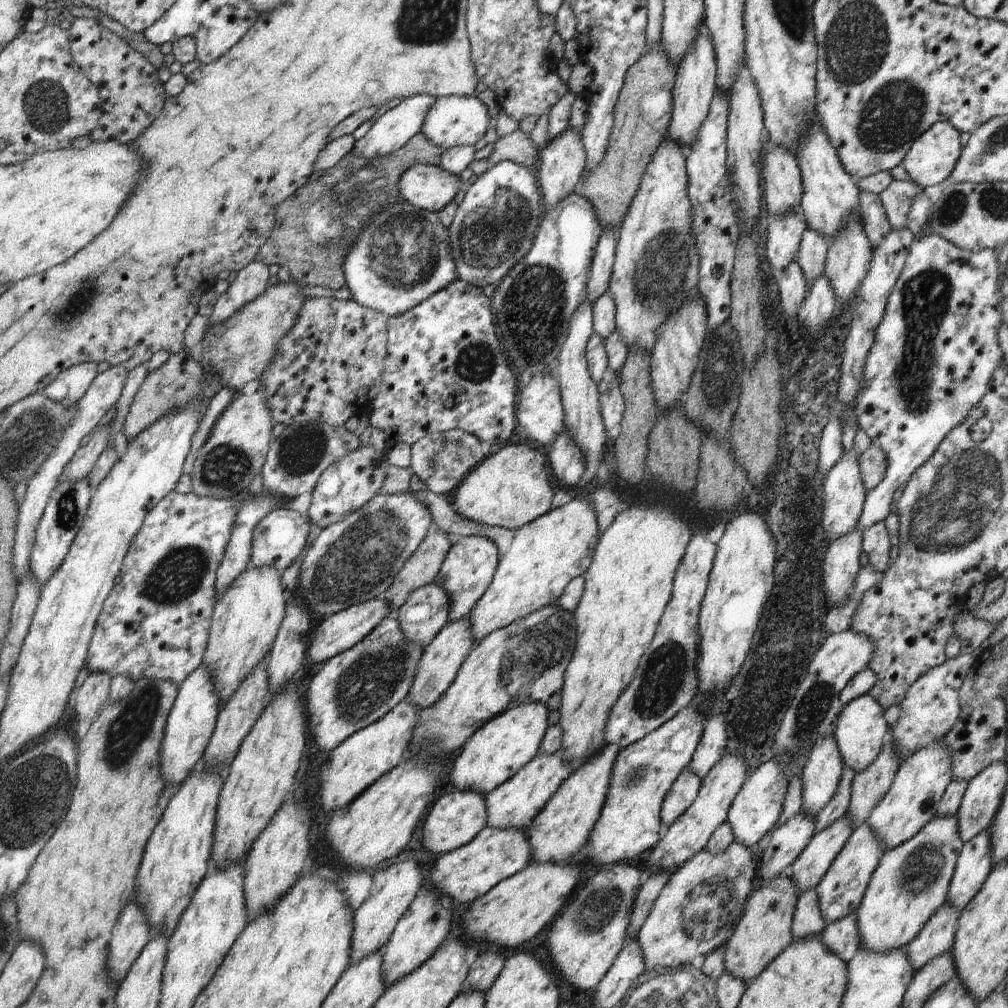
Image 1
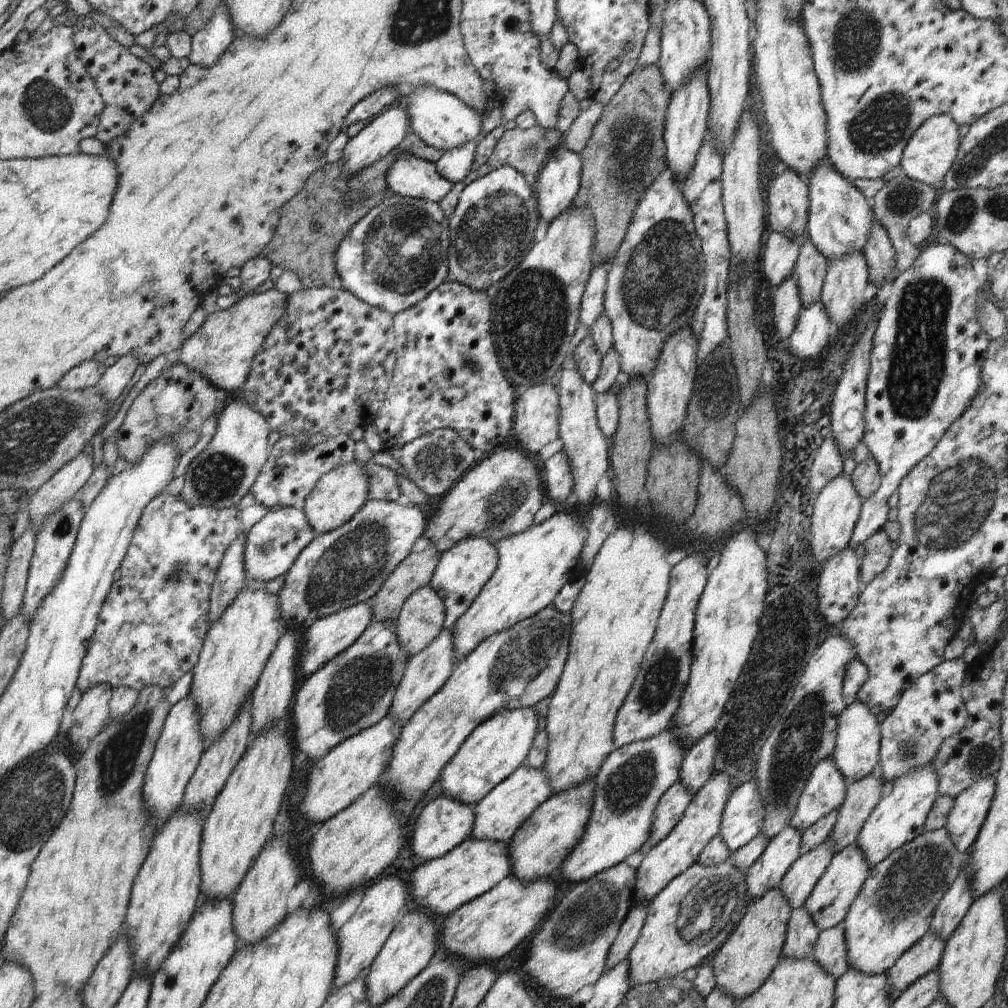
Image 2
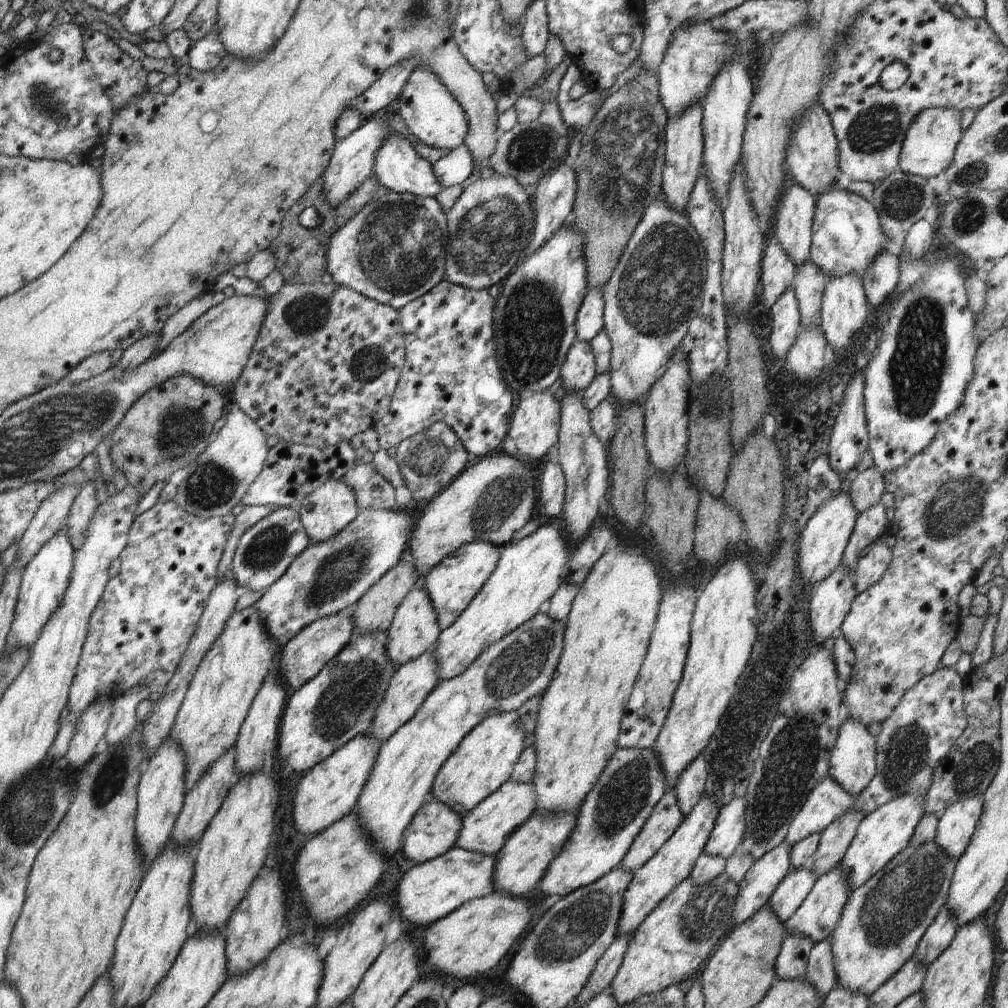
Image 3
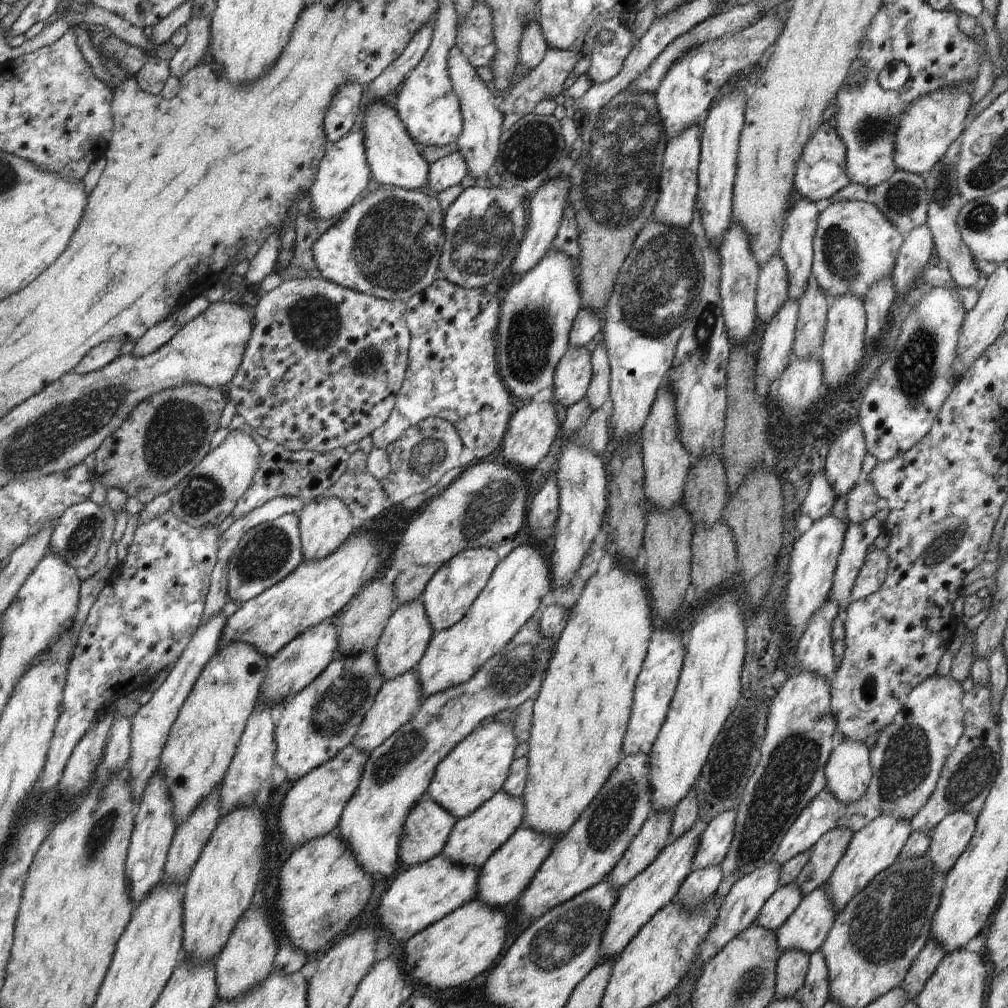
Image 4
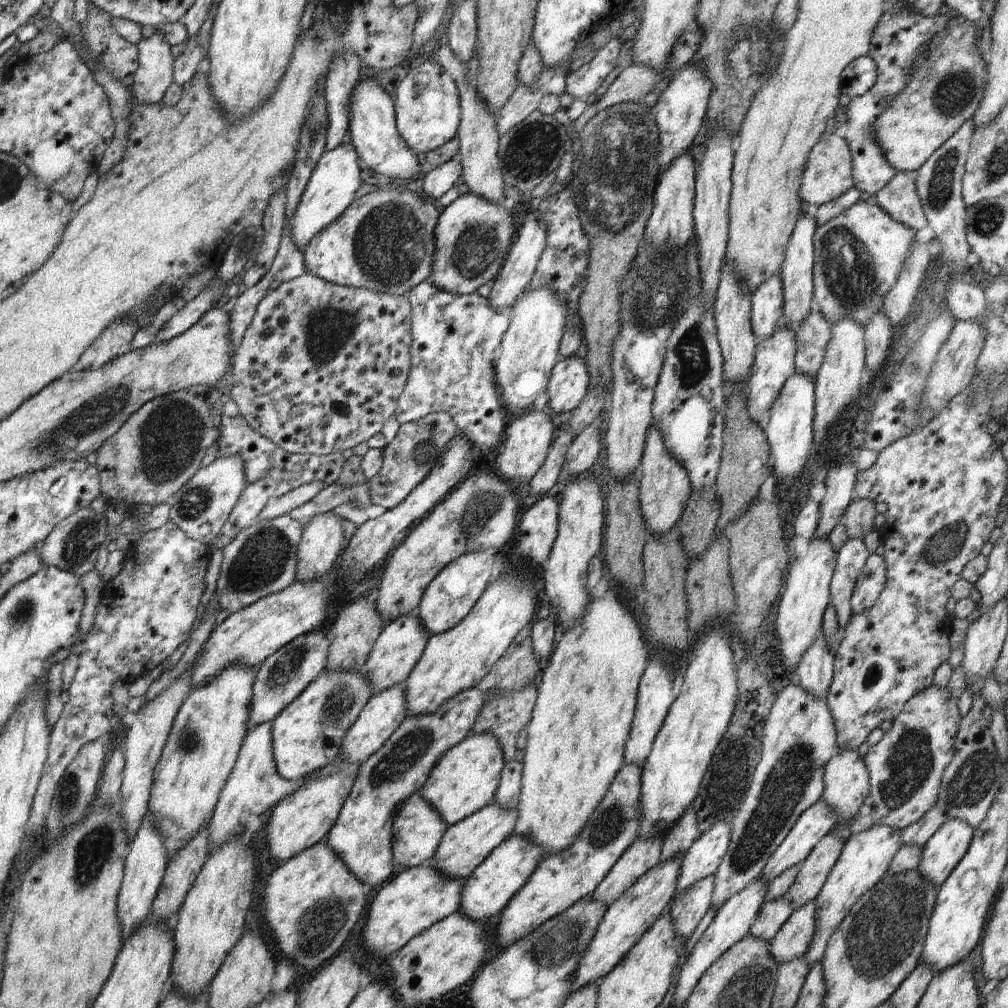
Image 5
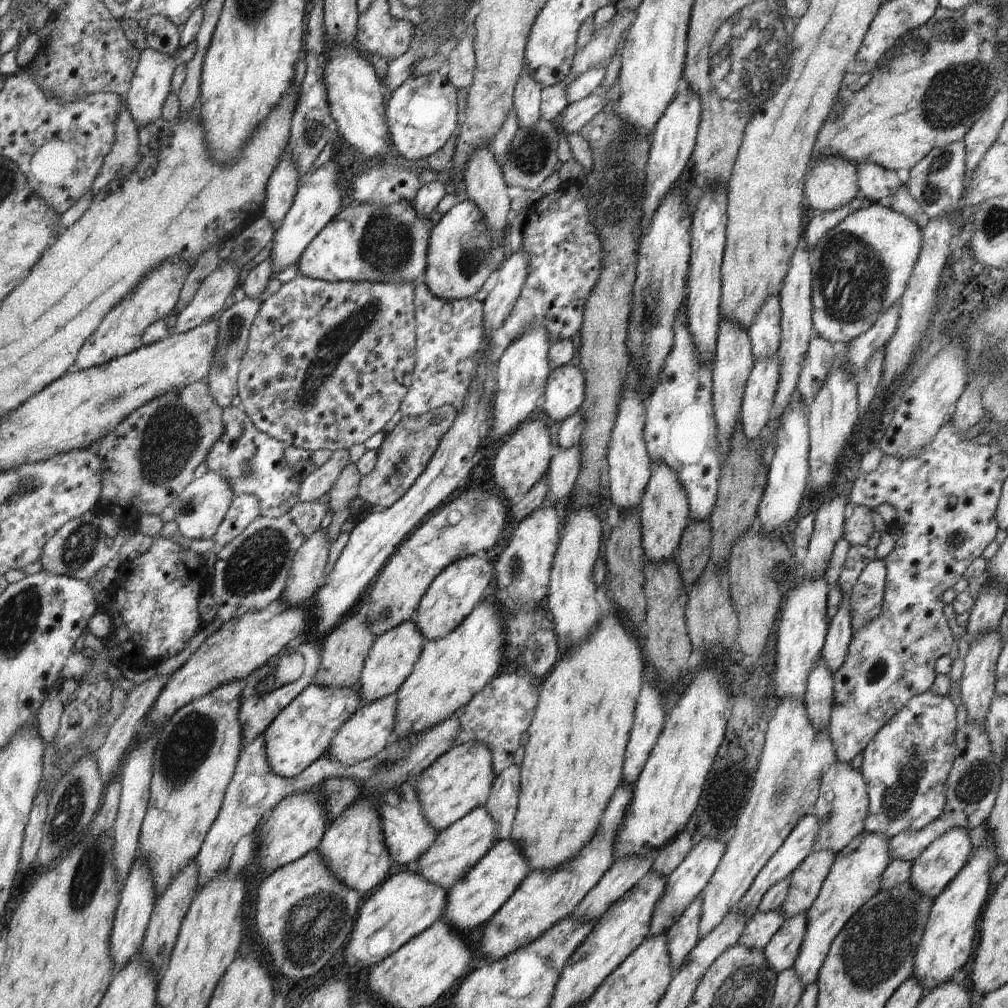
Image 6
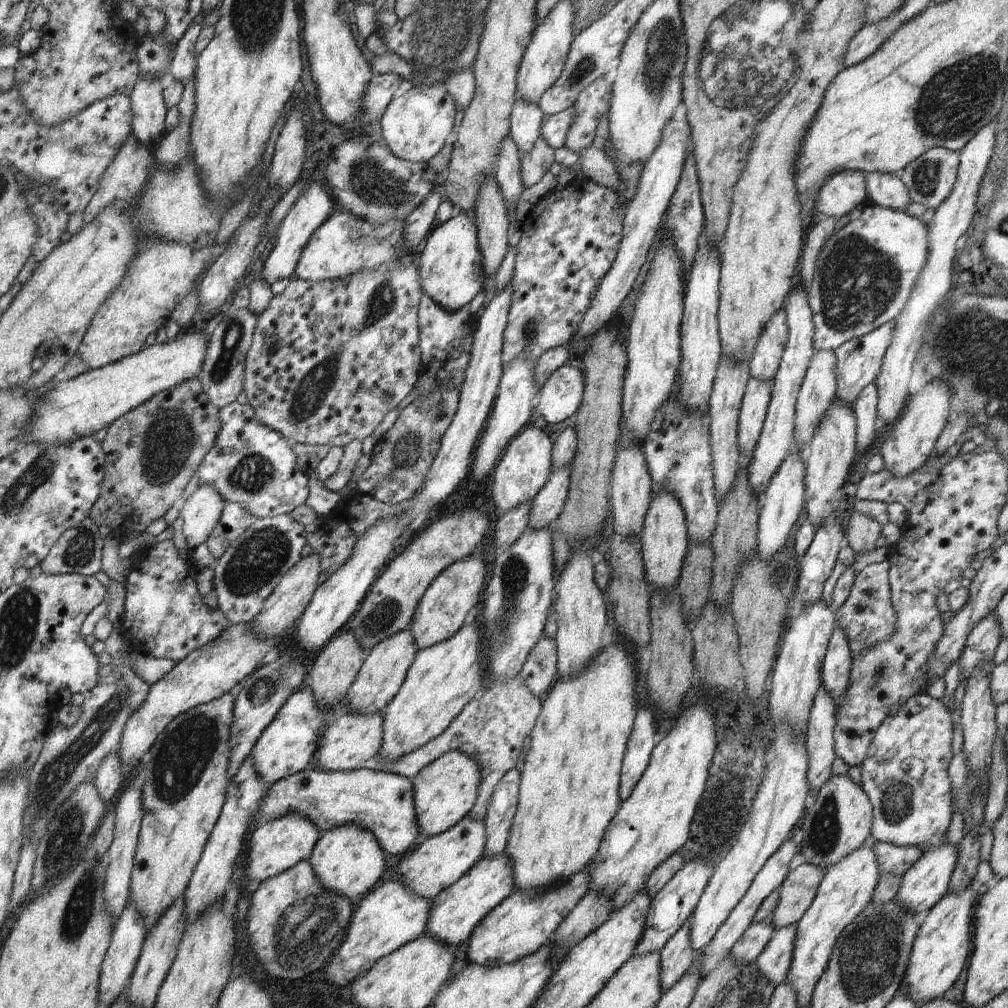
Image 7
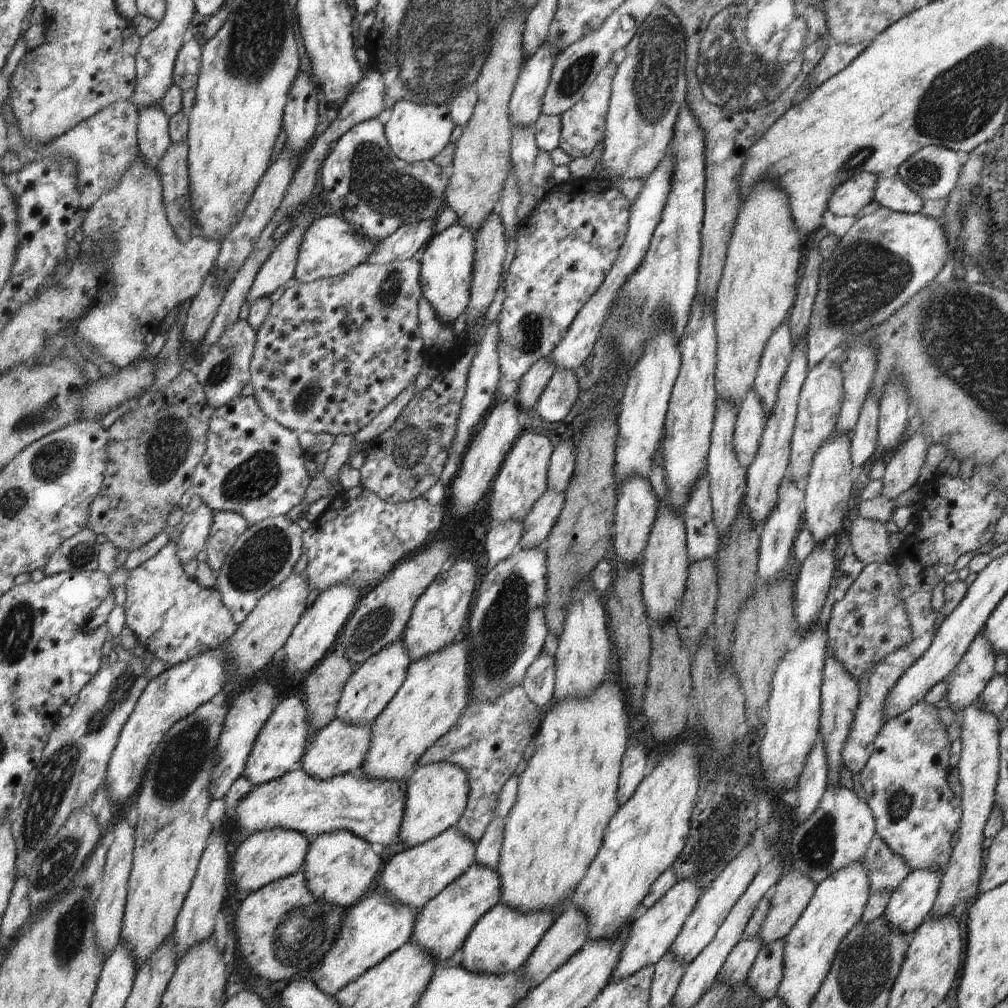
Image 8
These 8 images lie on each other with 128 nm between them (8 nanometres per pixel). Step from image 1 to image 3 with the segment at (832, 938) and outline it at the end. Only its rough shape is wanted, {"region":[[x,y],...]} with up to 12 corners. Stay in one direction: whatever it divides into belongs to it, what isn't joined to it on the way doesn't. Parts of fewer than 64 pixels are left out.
{"region":[[831,939],[814,944],[804,980],[822,997],[838,986]]}

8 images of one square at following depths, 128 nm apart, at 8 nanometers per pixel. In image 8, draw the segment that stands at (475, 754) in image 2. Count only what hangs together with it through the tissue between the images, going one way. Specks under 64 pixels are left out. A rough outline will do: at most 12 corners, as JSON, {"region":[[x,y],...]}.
{"region":[[437,761],[408,776],[399,838],[410,847],[453,828],[468,772]]}

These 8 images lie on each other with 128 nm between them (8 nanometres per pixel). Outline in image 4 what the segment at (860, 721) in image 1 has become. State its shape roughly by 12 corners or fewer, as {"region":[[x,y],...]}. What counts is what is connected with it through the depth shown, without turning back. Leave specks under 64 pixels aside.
{"region":[[846,740],[825,767],[842,804],[860,800],[873,776],[870,748]]}

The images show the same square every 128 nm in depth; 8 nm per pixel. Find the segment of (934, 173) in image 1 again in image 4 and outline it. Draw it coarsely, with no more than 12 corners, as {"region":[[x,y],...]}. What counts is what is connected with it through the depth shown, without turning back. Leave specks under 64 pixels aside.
{"region":[[971,91],[912,100],[894,131],[897,170],[925,176],[966,128]]}

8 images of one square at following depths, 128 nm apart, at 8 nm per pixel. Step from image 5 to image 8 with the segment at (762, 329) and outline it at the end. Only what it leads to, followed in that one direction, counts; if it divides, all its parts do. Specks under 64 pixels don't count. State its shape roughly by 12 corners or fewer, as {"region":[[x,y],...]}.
{"region":[[785,321],[768,338],[753,385],[766,417],[786,374],[792,334]]}

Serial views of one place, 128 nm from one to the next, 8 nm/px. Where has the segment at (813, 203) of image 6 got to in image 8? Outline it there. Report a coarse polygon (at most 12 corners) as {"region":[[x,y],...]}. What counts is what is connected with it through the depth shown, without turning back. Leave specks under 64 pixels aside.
{"region":[[870,172],[832,192],[826,208],[836,217],[856,216],[874,201]]}

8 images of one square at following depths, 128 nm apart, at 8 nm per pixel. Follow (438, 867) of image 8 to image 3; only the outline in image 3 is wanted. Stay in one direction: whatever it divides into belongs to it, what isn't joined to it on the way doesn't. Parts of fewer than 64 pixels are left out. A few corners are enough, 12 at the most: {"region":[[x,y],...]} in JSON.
{"region":[[508,779],[464,814],[454,847],[494,857],[535,813]]}

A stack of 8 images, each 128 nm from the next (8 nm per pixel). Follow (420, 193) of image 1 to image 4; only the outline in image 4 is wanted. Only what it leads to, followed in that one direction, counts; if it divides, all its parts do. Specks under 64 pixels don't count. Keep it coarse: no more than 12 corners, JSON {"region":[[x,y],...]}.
{"region":[[395,108],[359,118],[371,177],[427,191],[429,165]]}

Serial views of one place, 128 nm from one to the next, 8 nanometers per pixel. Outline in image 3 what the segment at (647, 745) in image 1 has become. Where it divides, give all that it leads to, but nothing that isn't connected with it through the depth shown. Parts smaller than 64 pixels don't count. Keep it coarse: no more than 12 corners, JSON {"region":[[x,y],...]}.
{"region":[[616,749],[540,879],[562,898],[616,867],[666,794],[657,754]]}

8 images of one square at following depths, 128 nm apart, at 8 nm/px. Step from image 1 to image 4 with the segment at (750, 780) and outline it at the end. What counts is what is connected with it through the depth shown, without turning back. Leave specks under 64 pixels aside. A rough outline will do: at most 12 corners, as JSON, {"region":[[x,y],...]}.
{"region":[[736,811],[702,833],[692,871],[719,866],[734,840]]}

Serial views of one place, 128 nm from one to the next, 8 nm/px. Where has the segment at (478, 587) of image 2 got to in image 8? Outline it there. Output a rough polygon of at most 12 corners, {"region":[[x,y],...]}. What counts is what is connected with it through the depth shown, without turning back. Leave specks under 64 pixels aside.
{"region":[[452,560],[420,596],[402,637],[413,662],[455,642],[474,564]]}

